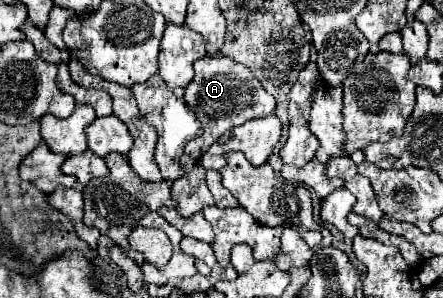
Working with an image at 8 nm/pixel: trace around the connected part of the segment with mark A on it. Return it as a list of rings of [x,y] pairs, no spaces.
[[[206,56],[202,60],[196,60],[194,72],[196,72],[194,80],[186,86],[184,100],[190,106],[190,110],[196,114],[196,118],[200,120],[204,132],[202,136],[190,140],[184,148],[186,154],[192,158],[200,158],[226,130],[234,126],[242,126],[244,122],[252,118],[270,116],[276,108],[274,96],[270,96],[264,90],[264,86],[254,78],[254,74],[246,66],[226,56]]]

